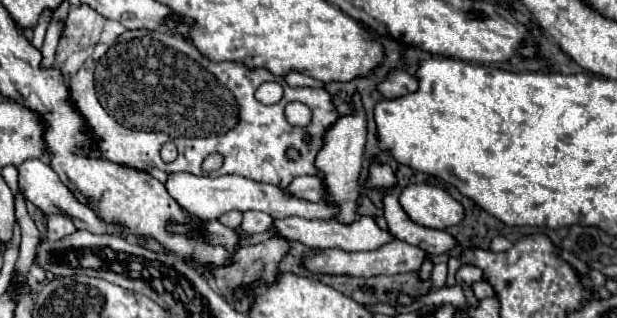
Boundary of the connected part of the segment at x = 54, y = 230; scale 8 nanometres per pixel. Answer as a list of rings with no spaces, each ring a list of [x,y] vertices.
[[[46,214],[46,236],[50,240],[58,240],[62,236],[72,234],[76,228],[72,224],[72,220],[68,216],[60,216],[60,214]]]

